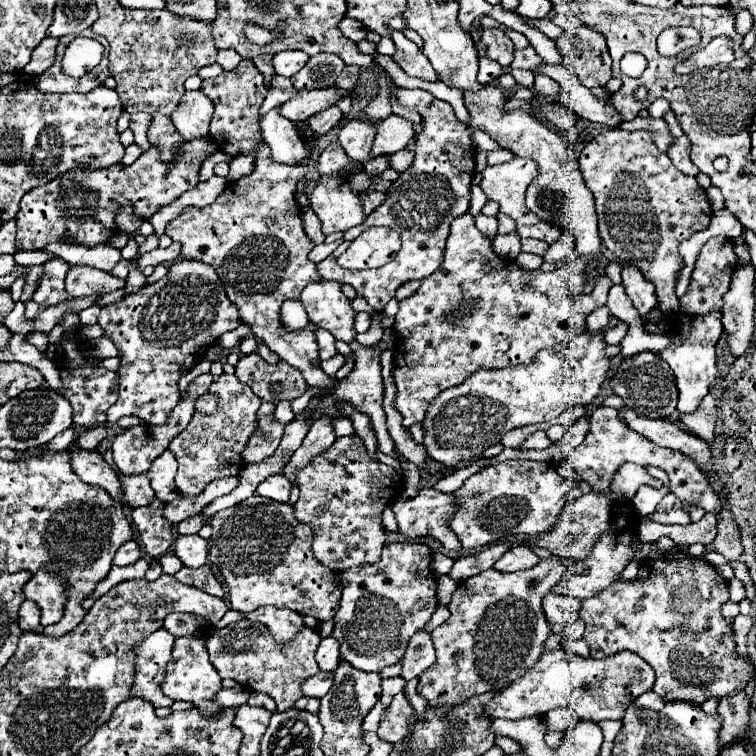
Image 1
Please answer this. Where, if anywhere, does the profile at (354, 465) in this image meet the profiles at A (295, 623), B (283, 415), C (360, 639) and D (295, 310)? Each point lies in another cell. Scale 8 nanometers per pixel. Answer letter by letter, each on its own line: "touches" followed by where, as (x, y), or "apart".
A: apart
B: apart
C: touches (366, 563)
D: apart

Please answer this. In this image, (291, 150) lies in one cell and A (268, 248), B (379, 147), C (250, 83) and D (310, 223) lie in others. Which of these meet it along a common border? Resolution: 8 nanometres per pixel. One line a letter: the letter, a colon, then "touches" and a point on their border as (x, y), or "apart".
A: touches (281, 162)
B: apart
C: touches (260, 129)
D: apart

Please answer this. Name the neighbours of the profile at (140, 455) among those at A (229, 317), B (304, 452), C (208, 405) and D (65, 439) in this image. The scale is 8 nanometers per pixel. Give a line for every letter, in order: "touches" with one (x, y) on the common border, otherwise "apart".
A: touches (166, 419)
B: apart
C: touches (198, 399)
D: apart

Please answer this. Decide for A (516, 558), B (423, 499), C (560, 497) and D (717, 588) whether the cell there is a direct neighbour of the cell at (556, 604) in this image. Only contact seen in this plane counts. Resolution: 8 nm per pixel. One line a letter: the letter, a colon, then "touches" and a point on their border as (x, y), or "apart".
A: apart
B: apart
C: apart
D: touches (580, 608)

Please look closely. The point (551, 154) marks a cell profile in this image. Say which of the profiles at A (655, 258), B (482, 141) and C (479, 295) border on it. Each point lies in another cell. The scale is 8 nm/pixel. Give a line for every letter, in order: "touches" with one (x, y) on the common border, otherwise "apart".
A: touches (593, 203)
B: touches (486, 134)
C: touches (591, 255)

